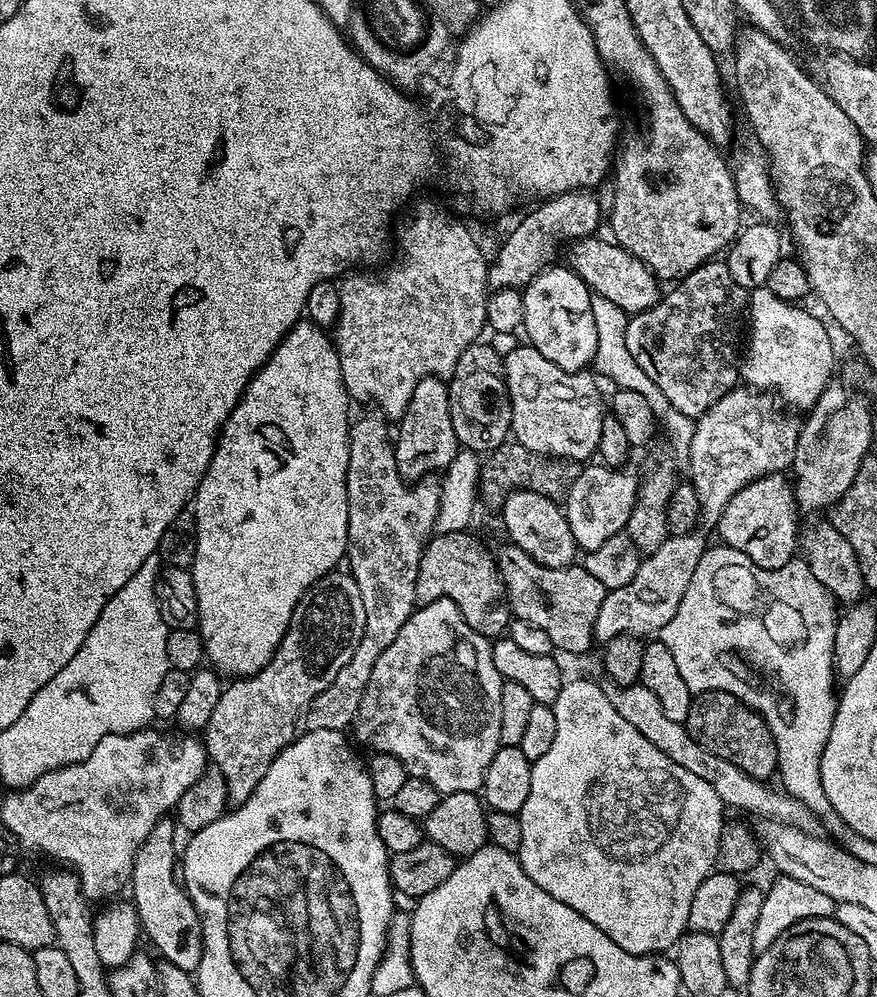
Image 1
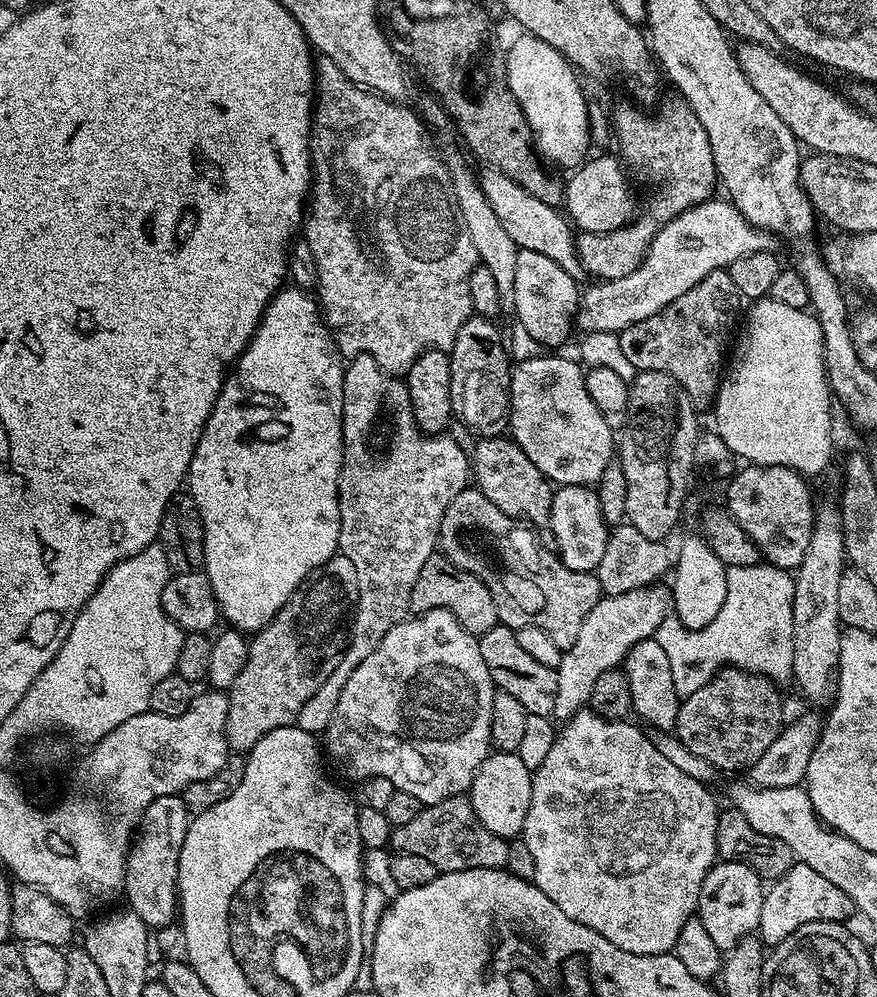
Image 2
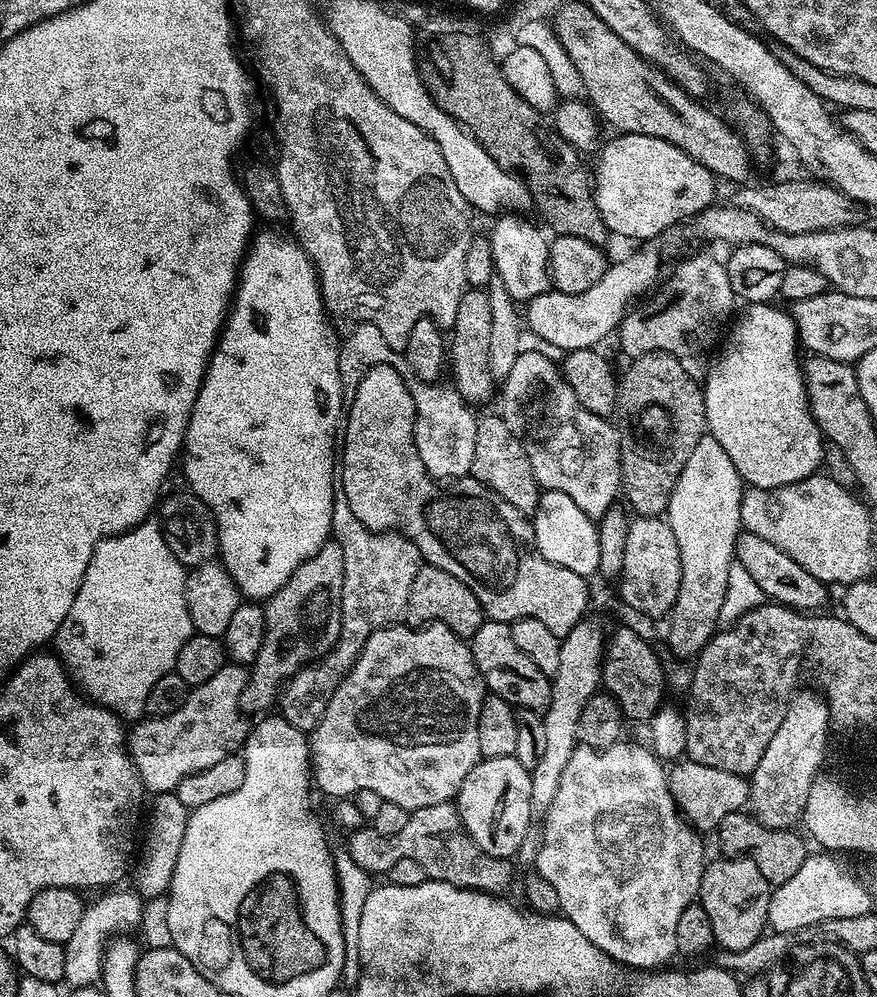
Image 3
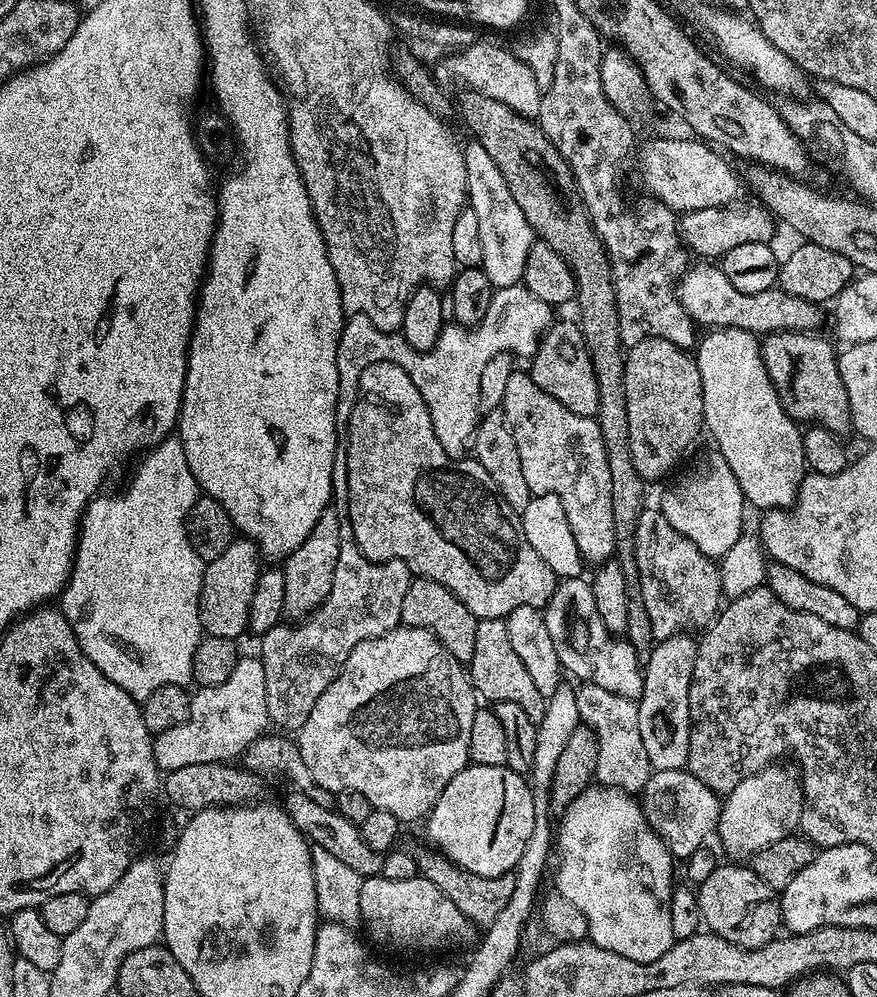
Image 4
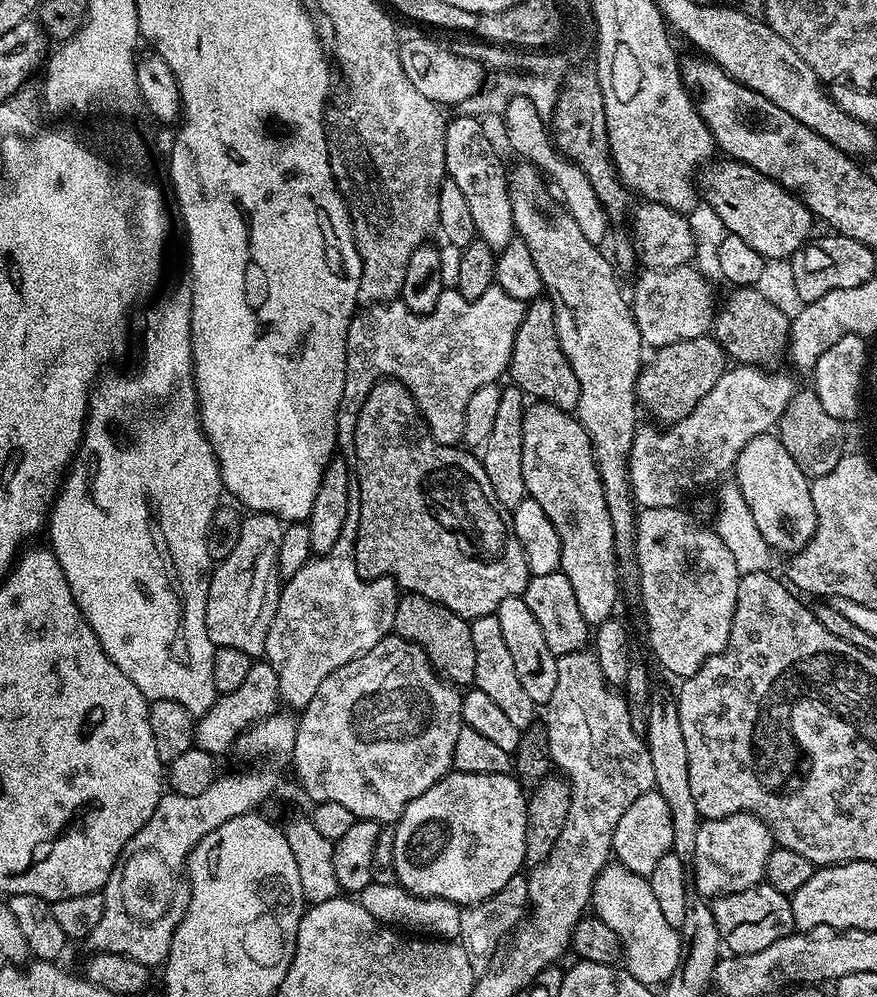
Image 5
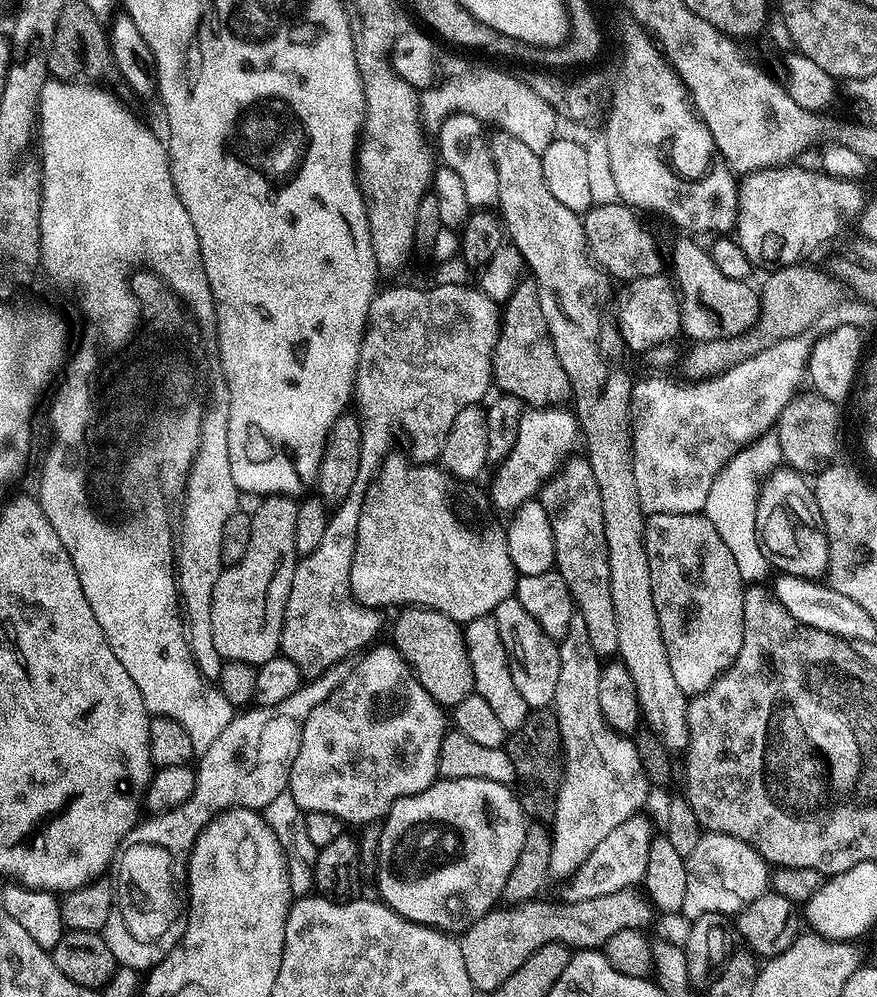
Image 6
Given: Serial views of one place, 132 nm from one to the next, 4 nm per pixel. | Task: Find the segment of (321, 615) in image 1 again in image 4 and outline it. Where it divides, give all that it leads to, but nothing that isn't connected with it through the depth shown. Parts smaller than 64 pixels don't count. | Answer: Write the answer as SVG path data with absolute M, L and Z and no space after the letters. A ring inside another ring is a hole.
M330 506L314 522L314 530L306 534L306 542L298 546L283 561L282 567L286 578L285 617L299 622L311 614L330 594L330 586L334 582L334 566L338 566L338 554L342 546L342 538L338 538L340 519L335 507Z

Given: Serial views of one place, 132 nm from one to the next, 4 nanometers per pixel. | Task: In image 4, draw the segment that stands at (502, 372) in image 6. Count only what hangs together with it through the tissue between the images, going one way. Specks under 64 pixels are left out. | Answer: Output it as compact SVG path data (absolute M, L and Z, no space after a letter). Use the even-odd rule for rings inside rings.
M557 319L548 325L536 353L530 357L530 375L532 380L550 398L558 398L566 410L574 410L574 414L595 417L598 410L598 378L594 378L594 366L584 345L584 335L580 332L579 323Z

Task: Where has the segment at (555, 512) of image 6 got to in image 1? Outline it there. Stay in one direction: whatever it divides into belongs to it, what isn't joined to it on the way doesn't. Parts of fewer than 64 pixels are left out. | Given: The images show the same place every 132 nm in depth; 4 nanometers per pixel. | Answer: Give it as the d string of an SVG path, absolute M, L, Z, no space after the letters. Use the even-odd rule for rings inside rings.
M523 346L524 348L512 348L507 353L503 353L504 362L504 381L508 384L508 393L510 394L510 402L512 403L512 430L511 435L514 437L515 443L526 446L526 450L536 452L539 456L549 458L559 458L569 462L588 462L597 455L596 447L598 446L598 437L602 434L602 418L606 414L606 400L600 397L600 388L594 381L588 377L587 371L567 372L558 366L554 366L554 362L550 362L550 358L542 358L542 354L538 354L538 350L531 346Z

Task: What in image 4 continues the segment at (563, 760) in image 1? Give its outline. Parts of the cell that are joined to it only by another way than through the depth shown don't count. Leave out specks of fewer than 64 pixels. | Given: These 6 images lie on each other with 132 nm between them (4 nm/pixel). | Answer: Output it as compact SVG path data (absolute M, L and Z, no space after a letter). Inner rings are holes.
M589 786L584 789L584 792L578 794L570 802L570 806L563 809L561 816L564 817L558 820L560 865L556 868L555 891L560 892L566 898L570 898L570 902L574 902L574 906L578 906L578 910L582 910L582 914L588 923L588 939L592 943L602 946L602 950L614 950L614 954L622 954L622 958L634 958L634 962L654 962L654 958L662 958L662 954L666 954L666 950L670 950L670 946L676 940L674 930L670 930L670 900L672 899L674 887L674 881L672 881L672 863L674 863L674 857L664 845L663 840L648 825L648 818L644 814L639 799L633 798L623 790L600 790L604 792L595 792L594 789L595 787Z

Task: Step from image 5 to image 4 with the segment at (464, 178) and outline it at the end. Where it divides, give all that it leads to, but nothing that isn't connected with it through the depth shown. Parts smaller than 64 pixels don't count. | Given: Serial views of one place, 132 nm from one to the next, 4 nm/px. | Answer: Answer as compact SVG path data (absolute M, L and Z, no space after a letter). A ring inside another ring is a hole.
M469 139L467 143L462 148L468 175L466 200L478 218L478 239L482 242L484 259L482 267L486 278L490 278L493 289L514 286L523 281L526 258L534 243L534 233L530 222L526 222L526 214L522 214L518 202L514 202L514 194L510 194L510 186L506 186L502 170L494 166L490 154L486 154L477 140Z

